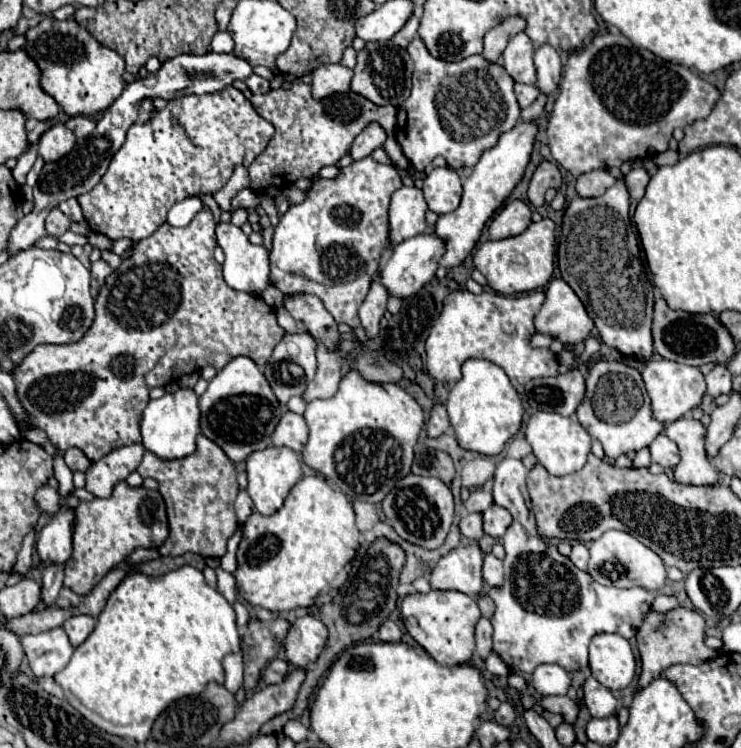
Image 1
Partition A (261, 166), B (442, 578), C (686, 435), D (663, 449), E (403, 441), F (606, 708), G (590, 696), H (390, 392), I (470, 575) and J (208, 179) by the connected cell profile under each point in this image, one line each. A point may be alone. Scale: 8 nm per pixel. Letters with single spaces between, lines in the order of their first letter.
A
B I
C
D
E H
F G
J

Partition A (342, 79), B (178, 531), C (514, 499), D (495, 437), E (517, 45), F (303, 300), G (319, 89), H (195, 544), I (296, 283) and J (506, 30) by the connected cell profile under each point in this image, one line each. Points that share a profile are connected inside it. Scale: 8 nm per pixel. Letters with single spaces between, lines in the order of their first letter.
A G
B H
C
D
E
F
I
J

